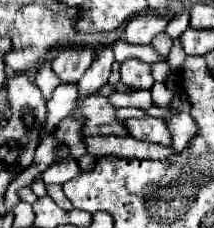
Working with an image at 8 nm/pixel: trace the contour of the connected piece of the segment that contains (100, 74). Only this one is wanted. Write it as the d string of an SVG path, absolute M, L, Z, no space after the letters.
M105 45L97 57L93 59L91 67L85 71L85 75L78 82L78 101L83 101L85 97L97 93L109 79L111 73L111 63L113 63L113 51L111 45Z

